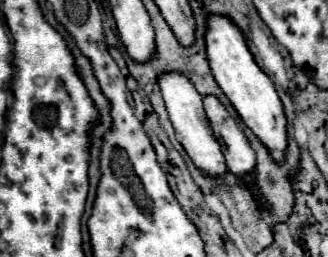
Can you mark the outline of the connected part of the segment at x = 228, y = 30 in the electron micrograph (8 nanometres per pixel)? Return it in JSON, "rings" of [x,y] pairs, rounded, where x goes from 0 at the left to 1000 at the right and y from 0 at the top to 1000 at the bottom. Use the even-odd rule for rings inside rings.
{"rings":[[[640,62],[634,125],[628,125],[628,179],[634,179],[634,241],[646,257],[646,288],[671,335],[671,350],[689,366],[701,405],[720,420],[720,436],[744,467],[744,482],[787,529],[787,545],[811,568],[811,584],[823,599],[835,584],[866,591],[878,576],[866,412],[848,381],[848,358],[841,358],[829,311],[774,241],[774,226],[750,179],[750,148],[744,148],[738,117],[701,70]]]}

